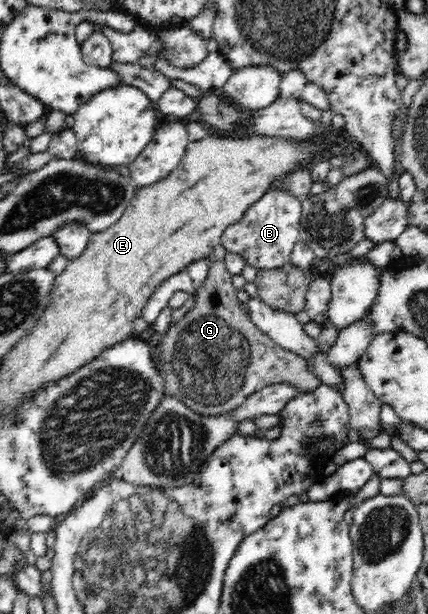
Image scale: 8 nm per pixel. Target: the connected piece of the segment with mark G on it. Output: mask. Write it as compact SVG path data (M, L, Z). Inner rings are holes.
M211 257L207 277L193 292L190 305L182 311L177 323L170 325L163 335L160 345L161 363L166 377L164 390L168 395L176 397L187 408L203 416L221 416L241 408L248 397L267 387L288 383L302 391L311 392L321 381L310 371L307 360L282 349L277 342L263 333L251 320L244 303L237 298L237 289L232 282L232 273L226 268L225 262Z

